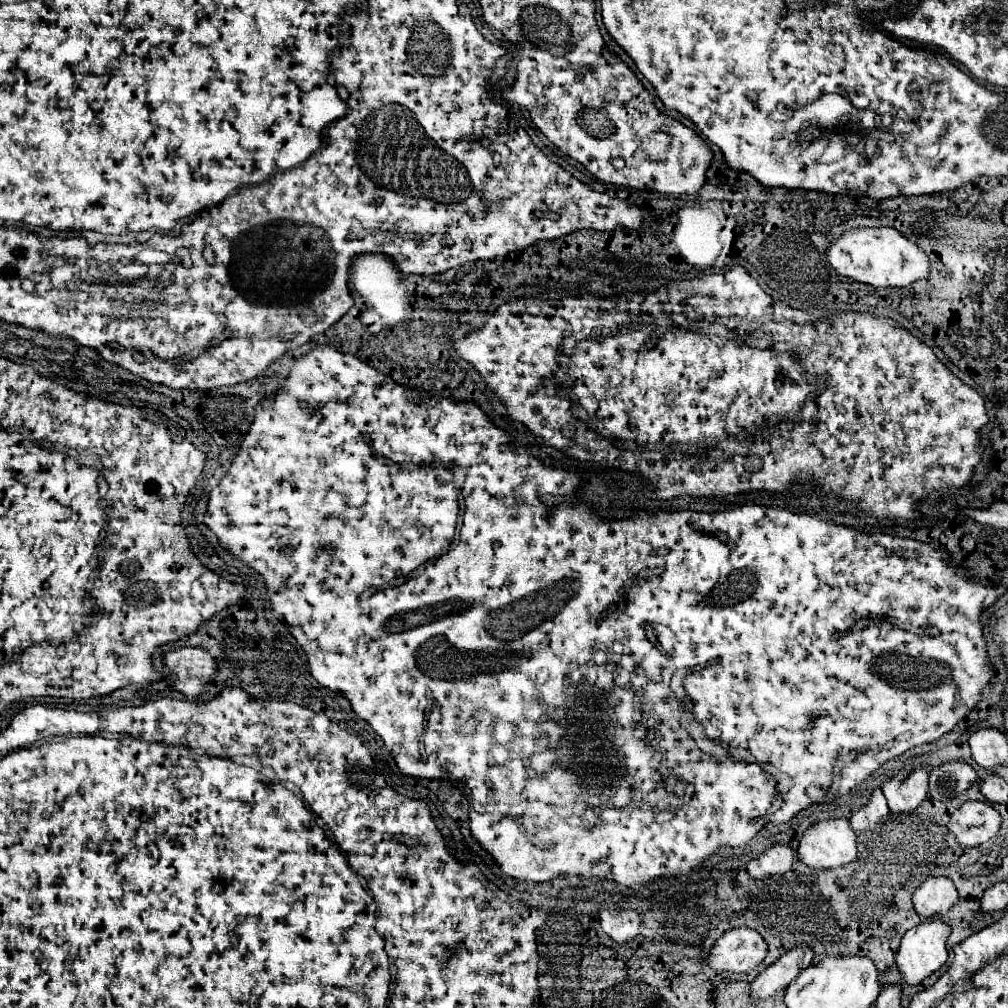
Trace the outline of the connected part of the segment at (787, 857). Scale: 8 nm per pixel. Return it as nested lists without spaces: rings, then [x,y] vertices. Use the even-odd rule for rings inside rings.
[[[775,843],[769,849],[765,849],[757,859],[751,859],[747,865],[747,871],[755,879],[765,879],[769,875],[781,875],[791,869],[791,863],[795,859],[795,851],[791,845]]]

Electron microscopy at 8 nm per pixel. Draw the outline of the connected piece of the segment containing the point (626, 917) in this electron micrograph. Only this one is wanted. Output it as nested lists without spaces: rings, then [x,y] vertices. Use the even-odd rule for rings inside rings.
[[[601,909],[599,919],[603,931],[617,943],[627,943],[639,933],[641,917],[633,909]]]

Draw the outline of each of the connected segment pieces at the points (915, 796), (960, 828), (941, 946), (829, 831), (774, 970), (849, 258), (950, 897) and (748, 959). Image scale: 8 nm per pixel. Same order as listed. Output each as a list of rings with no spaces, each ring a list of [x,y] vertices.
[[[915,767],[905,777],[887,779],[881,789],[891,811],[913,811],[927,797],[929,771],[925,767]]]
[[[965,801],[949,819],[949,831],[961,845],[977,847],[997,835],[1001,815],[985,801]]]
[[[929,919],[909,929],[895,955],[895,963],[905,983],[917,985],[947,963],[947,939],[951,927],[939,919]]]
[[[845,817],[839,819],[825,819],[817,825],[811,825],[805,829],[805,833],[799,839],[799,859],[813,867],[813,869],[833,869],[839,865],[845,865],[857,857],[857,835],[851,831],[851,823]]]
[[[795,945],[787,953],[783,953],[775,963],[767,965],[751,983],[751,995],[753,997],[771,997],[787,985],[797,979],[801,969],[809,967],[813,959],[813,949],[811,945]]]
[[[855,227],[845,231],[829,245],[827,259],[837,275],[849,277],[871,287],[905,287],[917,279],[929,275],[929,257],[911,241],[907,241],[897,229],[865,229]]]
[[[927,877],[913,893],[915,911],[923,917],[949,911],[957,903],[957,889],[947,877]]]
[[[735,927],[725,931],[711,949],[709,965],[713,971],[733,971],[733,973],[747,973],[755,965],[759,965],[767,955],[765,939],[749,929],[749,927]]]

